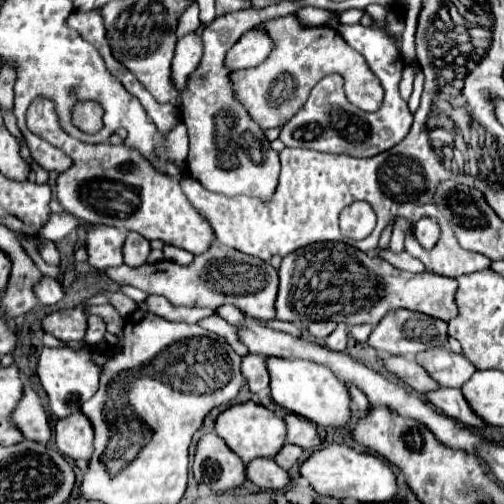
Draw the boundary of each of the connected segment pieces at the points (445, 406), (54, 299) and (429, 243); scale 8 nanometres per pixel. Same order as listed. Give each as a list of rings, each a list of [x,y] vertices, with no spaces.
[[[435,388],[435,390],[429,390],[425,392],[425,398],[437,406],[443,414],[447,414],[449,418],[455,418],[459,422],[463,422],[465,426],[477,426],[477,428],[483,428],[483,420],[473,416],[469,404],[465,404],[465,398],[461,396],[461,390],[459,388]]]
[[[41,276],[41,280],[33,286],[33,292],[41,304],[57,304],[63,298],[61,284],[51,276]]]
[[[421,218],[417,224],[415,224],[415,236],[419,240],[419,244],[423,248],[433,248],[437,238],[439,238],[439,226],[435,220],[431,218]]]

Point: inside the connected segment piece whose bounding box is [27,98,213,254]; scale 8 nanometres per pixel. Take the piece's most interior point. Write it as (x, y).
(112, 185)

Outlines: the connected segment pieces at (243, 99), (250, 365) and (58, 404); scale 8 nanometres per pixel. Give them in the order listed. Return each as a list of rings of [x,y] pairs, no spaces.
[[[281,16],[267,20],[259,26],[265,28],[273,38],[273,50],[263,64],[231,72],[233,96],[239,104],[245,106],[247,114],[259,124],[261,130],[279,128],[287,116],[293,116],[305,102],[311,88],[327,74],[341,74],[344,91],[349,102],[365,112],[375,112],[381,106],[383,92],[377,76],[373,76],[365,58],[359,52],[349,48],[341,34],[333,26],[303,26],[297,16]]]
[[[247,354],[243,356],[241,364],[243,376],[251,388],[251,392],[259,394],[269,388],[269,370],[267,370],[267,358],[259,354]]]
[[[69,346],[65,348],[43,348],[37,364],[37,376],[41,380],[43,390],[49,396],[49,408],[55,418],[65,418],[71,416],[81,408],[83,402],[87,402],[95,392],[99,384],[99,366],[91,362],[95,354],[95,348],[85,346],[85,350],[71,350]]]

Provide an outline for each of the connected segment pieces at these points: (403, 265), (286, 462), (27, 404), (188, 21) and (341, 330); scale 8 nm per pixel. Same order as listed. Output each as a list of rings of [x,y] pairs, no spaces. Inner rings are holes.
[[[375,248],[375,254],[383,260],[387,260],[389,264],[393,264],[395,268],[401,268],[401,270],[409,270],[409,272],[427,270],[417,258],[411,258],[407,252],[393,252],[389,248]]]
[[[283,444],[283,448],[275,454],[273,460],[275,460],[281,468],[289,470],[293,464],[297,464],[297,460],[301,458],[301,454],[303,454],[303,450],[301,450],[299,446],[295,446],[295,444]]]
[[[23,380],[23,398],[17,408],[11,412],[9,422],[21,430],[21,434],[29,440],[47,444],[51,438],[51,428],[47,422],[47,414],[39,402],[37,392],[31,388],[29,380]]]
[[[189,4],[183,10],[183,16],[179,16],[179,24],[177,24],[177,38],[183,38],[191,32],[195,32],[199,28],[199,8],[197,4]]]
[[[339,324],[335,328],[335,332],[331,332],[327,338],[325,338],[325,346],[331,348],[331,350],[345,350],[345,344],[347,344],[347,334],[349,334],[349,326],[345,324]]]

